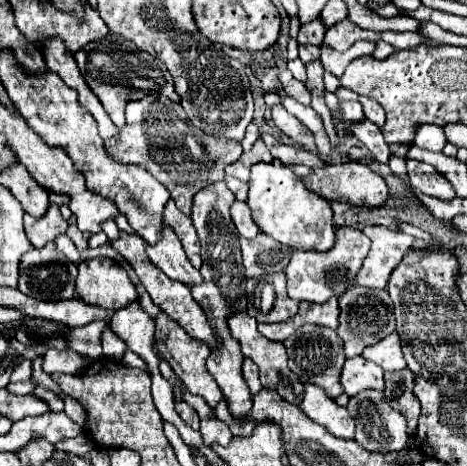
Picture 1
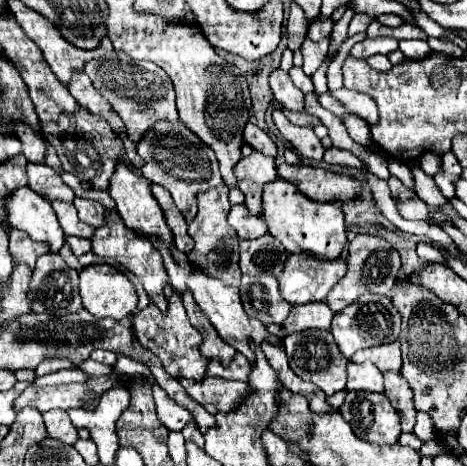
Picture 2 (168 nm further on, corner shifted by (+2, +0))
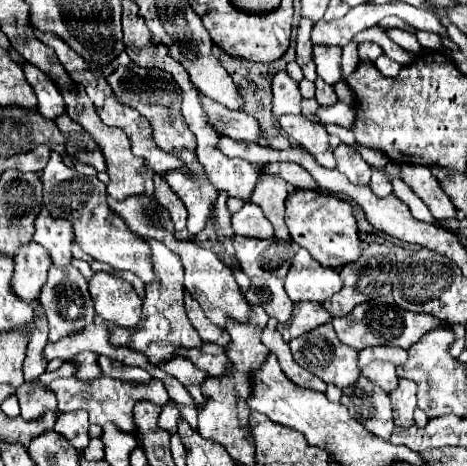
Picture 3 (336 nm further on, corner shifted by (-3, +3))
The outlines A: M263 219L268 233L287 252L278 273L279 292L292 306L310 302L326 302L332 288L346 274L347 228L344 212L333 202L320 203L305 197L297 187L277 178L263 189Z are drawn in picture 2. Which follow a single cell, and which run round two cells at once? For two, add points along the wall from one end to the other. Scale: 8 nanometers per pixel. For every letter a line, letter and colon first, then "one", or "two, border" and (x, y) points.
A: two, border (345, 250), (337, 258), (331, 260), (322, 259), (305, 252), (287, 254)

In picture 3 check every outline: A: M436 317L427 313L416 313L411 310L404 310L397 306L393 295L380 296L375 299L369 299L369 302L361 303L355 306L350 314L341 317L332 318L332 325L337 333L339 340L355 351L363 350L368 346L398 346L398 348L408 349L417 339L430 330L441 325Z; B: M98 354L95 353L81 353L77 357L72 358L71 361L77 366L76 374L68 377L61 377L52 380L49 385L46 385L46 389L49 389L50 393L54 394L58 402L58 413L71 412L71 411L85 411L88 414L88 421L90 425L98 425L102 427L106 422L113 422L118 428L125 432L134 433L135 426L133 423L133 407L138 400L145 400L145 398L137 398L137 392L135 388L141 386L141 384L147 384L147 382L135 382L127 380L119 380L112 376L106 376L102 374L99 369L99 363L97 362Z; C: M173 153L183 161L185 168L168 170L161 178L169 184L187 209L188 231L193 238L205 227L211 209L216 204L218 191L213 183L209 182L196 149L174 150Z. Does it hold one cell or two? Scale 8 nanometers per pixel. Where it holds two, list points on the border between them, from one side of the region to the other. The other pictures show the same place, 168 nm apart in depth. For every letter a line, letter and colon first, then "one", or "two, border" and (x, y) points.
A: one
B: two, border (101, 374), (91, 380), (81, 379), (73, 375)
C: one

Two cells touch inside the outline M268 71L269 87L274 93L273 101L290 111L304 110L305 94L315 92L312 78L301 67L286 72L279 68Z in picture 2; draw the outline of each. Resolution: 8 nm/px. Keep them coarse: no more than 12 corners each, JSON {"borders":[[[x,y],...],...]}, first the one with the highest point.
{"borders":[[[301,67],[289,71],[294,85],[302,93],[315,92],[311,76]],[[268,71],[273,101],[290,111],[304,110],[305,94],[289,72]]]}

